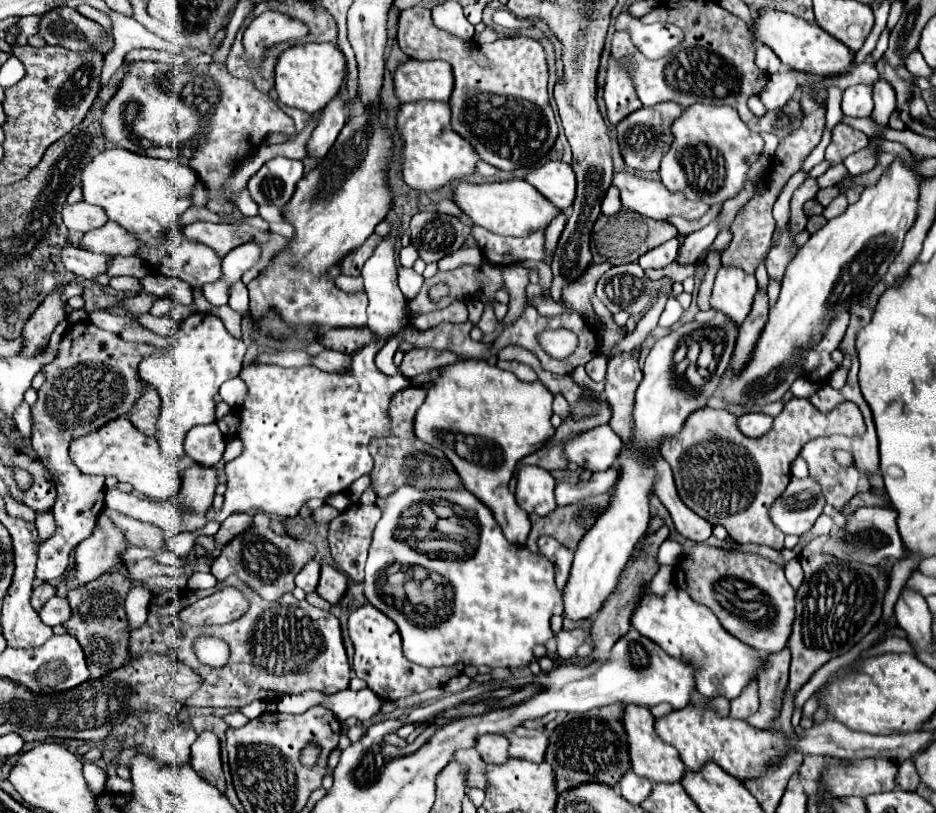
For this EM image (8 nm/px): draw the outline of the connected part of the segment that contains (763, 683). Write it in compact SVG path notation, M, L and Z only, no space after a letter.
M789 648L775 652L765 658L765 668L759 672L759 710L747 720L753 728L769 730L777 720L783 704L783 694L787 688L787 672L789 672Z

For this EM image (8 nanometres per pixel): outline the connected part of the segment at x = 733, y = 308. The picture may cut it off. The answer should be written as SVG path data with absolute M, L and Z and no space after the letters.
M721 266L711 294L711 308L721 310L731 320L741 324L753 304L757 292L757 280L753 274L743 272L737 266Z

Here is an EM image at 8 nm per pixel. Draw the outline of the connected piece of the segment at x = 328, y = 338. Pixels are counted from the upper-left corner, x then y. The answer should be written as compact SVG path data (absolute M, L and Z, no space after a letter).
M333 328L323 332L319 342L329 350L353 354L371 340L375 340L375 334L369 328Z

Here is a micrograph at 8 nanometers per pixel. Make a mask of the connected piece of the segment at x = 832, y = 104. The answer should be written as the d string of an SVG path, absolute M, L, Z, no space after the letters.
M829 88L827 90L827 128L831 130L835 124L841 122L843 112L841 112L841 90L839 88Z

